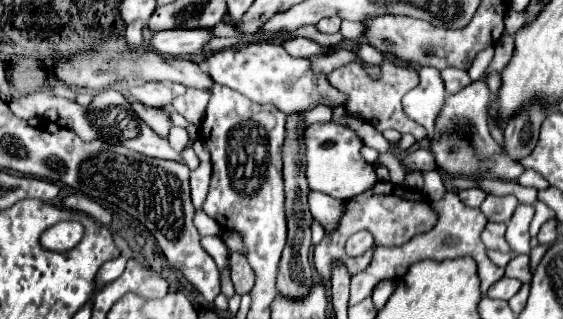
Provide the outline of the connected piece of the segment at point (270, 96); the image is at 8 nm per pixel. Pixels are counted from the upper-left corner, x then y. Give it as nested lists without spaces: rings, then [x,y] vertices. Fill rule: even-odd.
[[[260,42],[248,44],[244,48],[226,48],[220,52],[212,52],[204,58],[204,66],[208,68],[208,76],[212,78],[212,82],[228,86],[250,98],[252,102],[274,104],[286,114],[304,112],[316,104],[326,104],[322,102],[322,96],[326,96],[332,106],[340,106],[346,102],[344,94],[336,92],[326,82],[326,76],[312,74],[310,62],[306,58],[288,56],[276,42]]]

